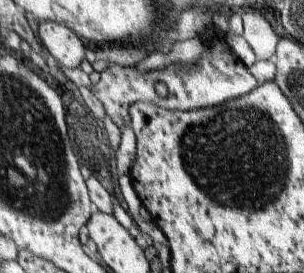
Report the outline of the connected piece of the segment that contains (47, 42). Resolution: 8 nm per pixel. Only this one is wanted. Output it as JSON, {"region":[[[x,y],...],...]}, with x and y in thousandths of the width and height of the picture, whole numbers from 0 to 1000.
{"region":[[[132,81],[128,143],[197,245],[247,253],[280,216],[273,150],[234,106],[194,81]]]}

